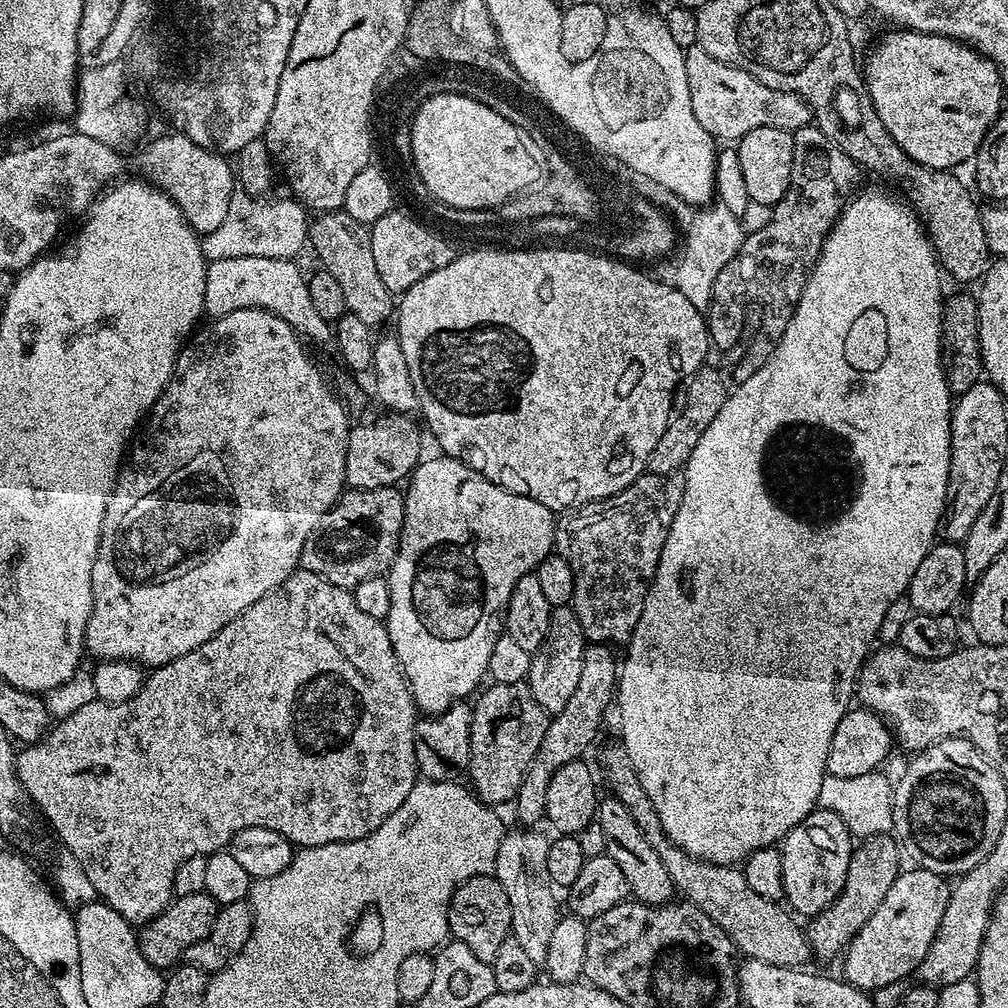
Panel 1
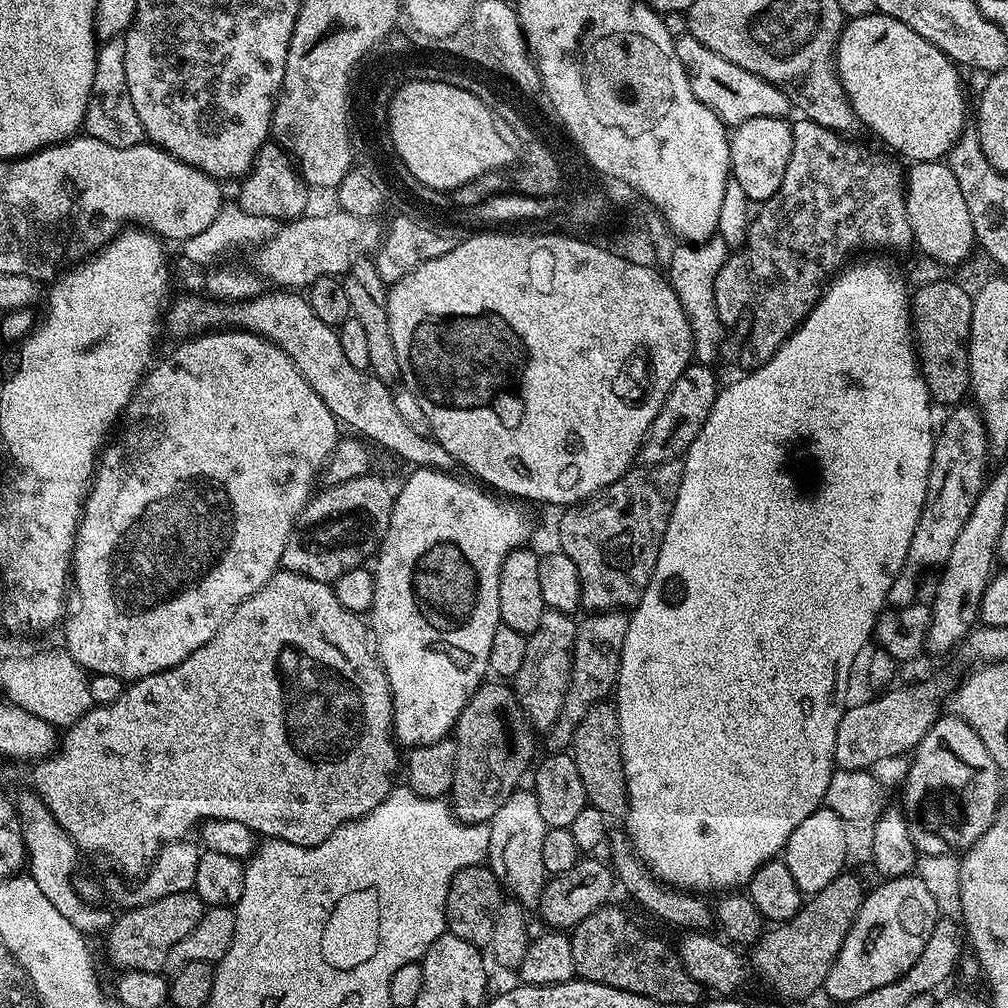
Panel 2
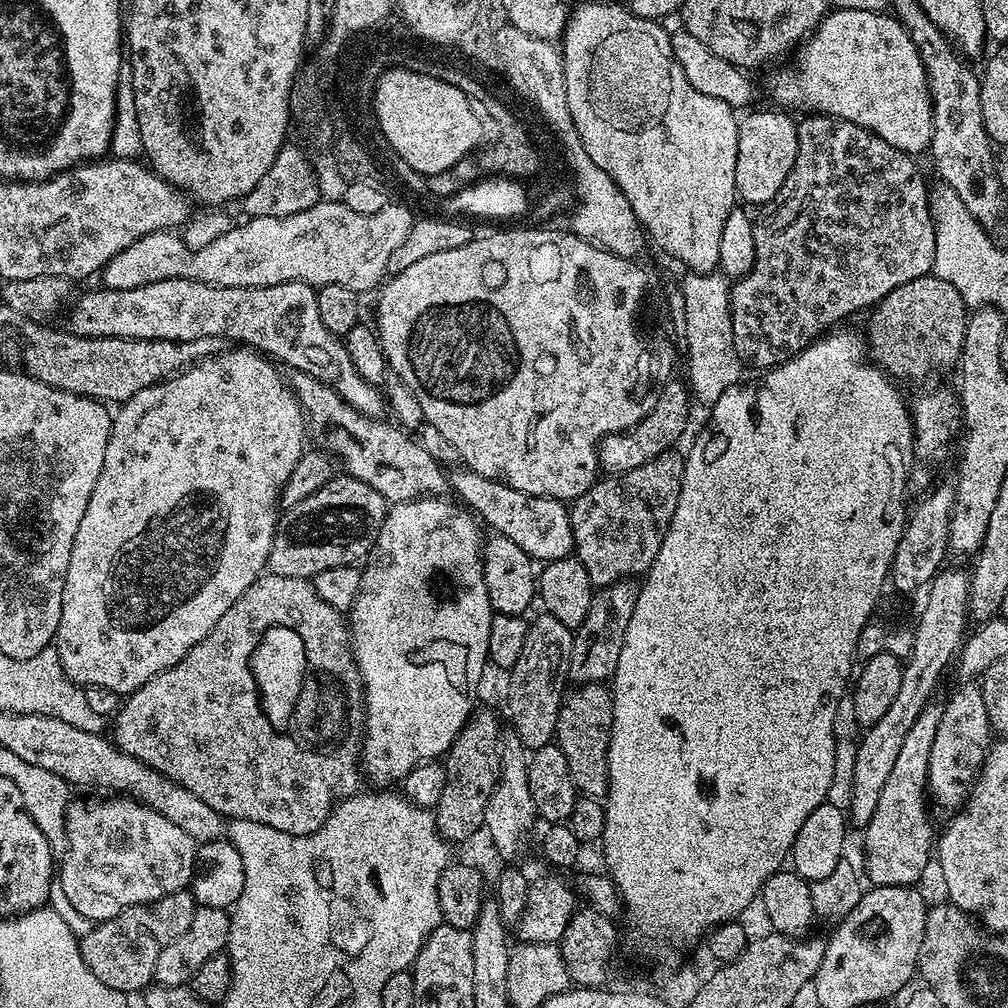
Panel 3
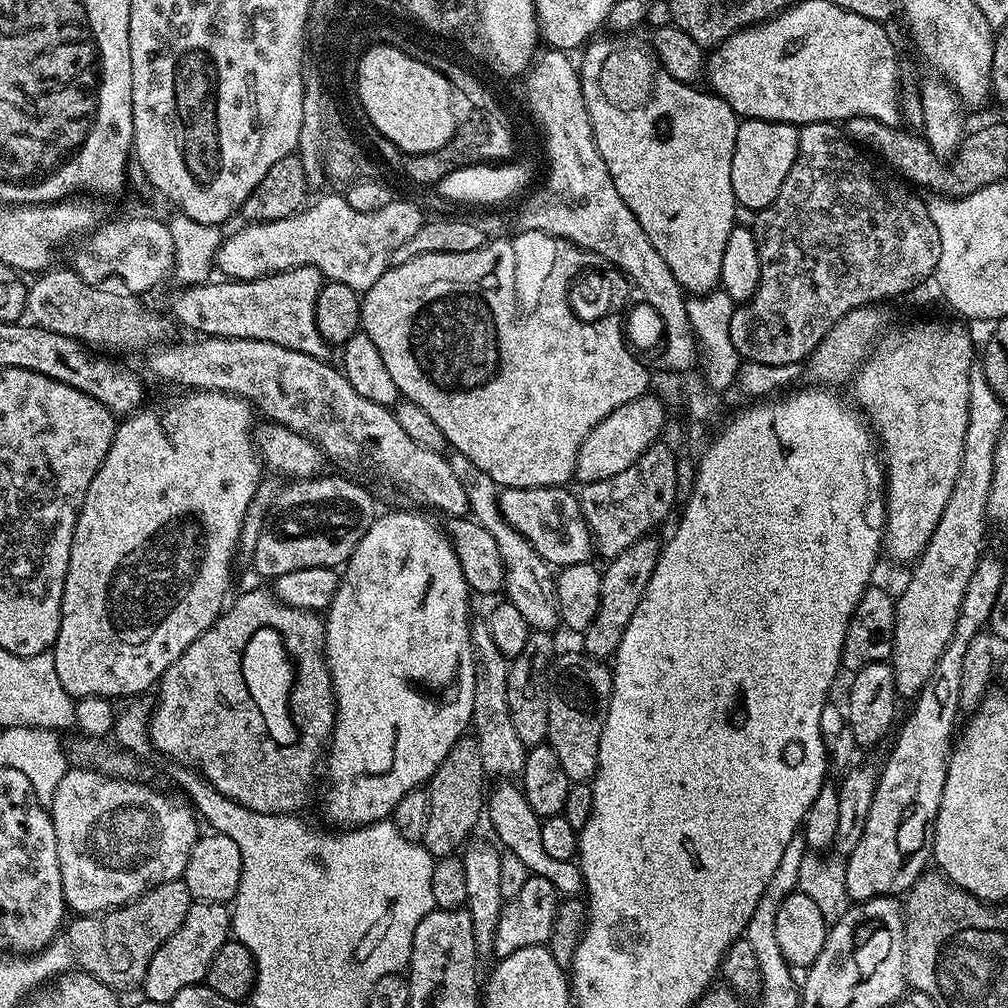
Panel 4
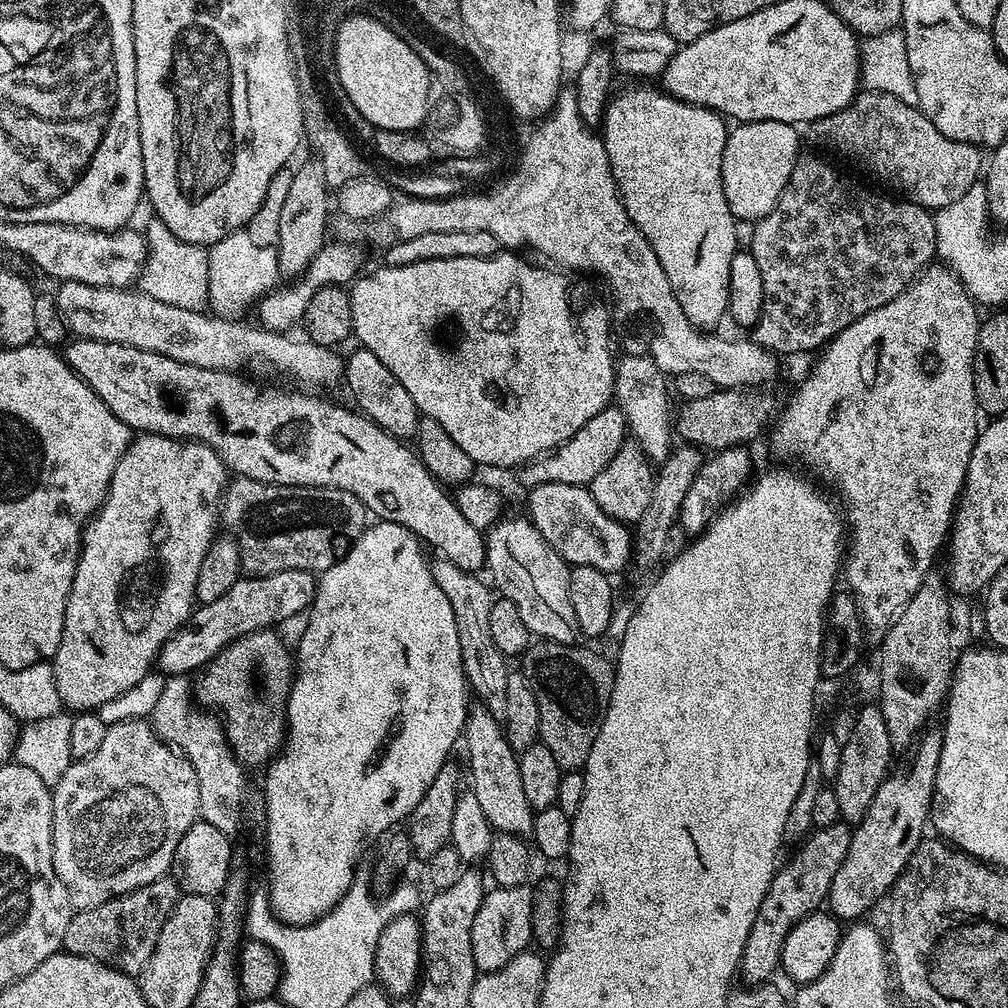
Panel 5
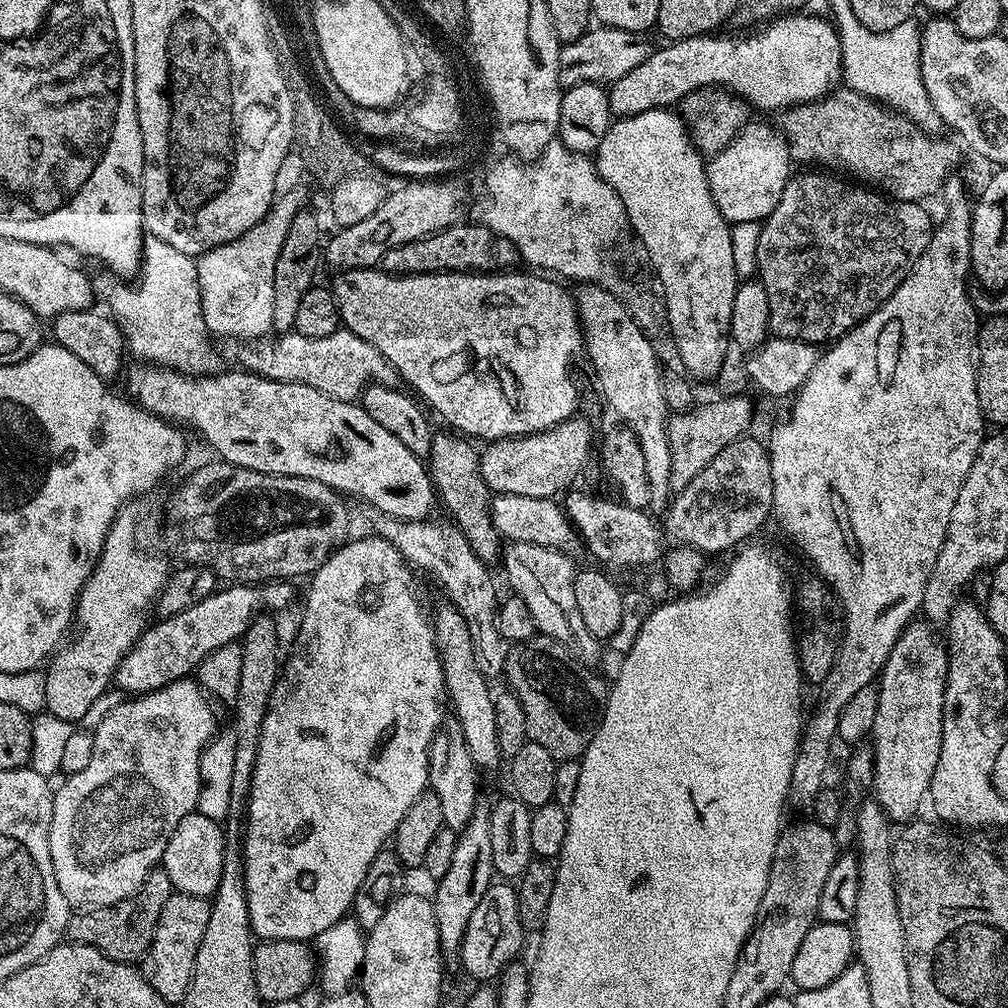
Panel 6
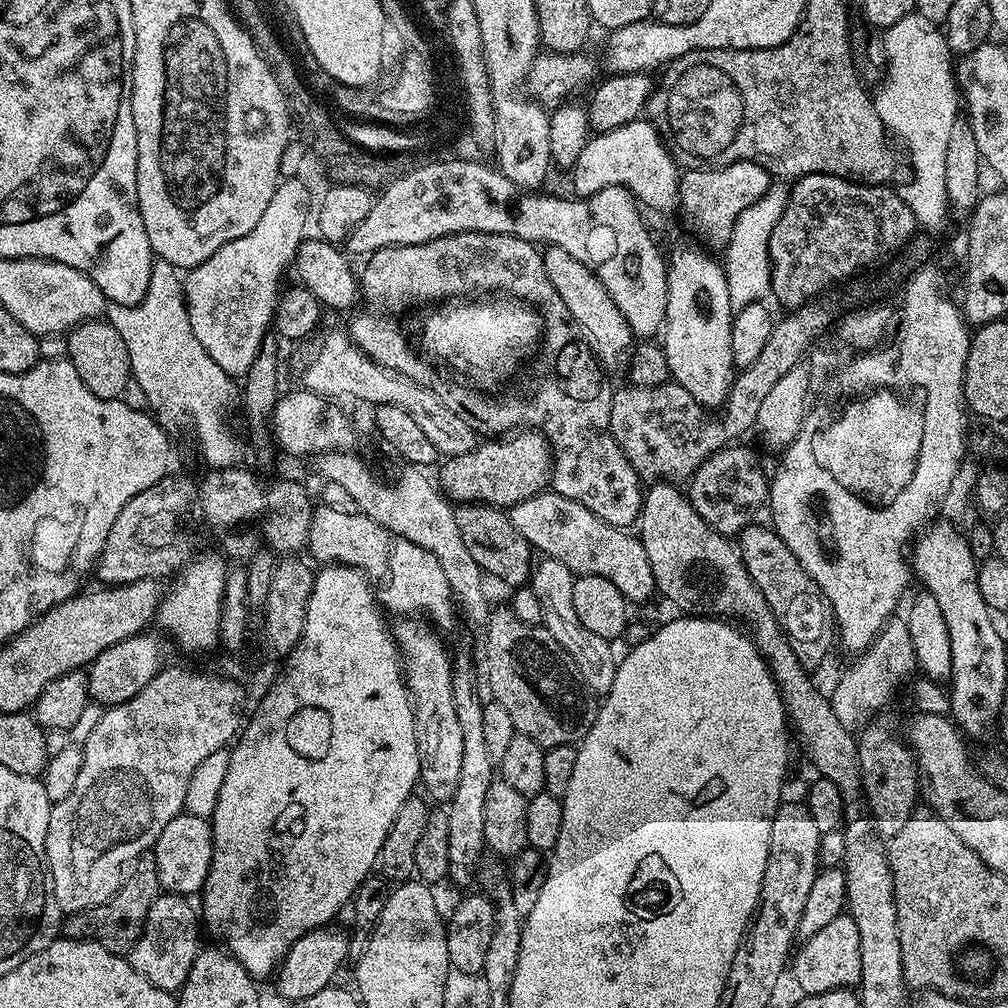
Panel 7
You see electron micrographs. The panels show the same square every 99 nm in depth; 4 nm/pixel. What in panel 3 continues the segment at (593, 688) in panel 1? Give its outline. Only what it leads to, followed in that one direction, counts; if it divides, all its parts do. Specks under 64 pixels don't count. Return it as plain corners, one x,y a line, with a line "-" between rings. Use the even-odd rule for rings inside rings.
632,578
619,580
593,591
590,610
586,610
582,626
574,630
572,637
567,679
573,680
573,685
604,684
611,681
612,675
618,670
618,657
626,642
626,626
630,626
630,618
634,618
634,606
638,606
639,593
640,584

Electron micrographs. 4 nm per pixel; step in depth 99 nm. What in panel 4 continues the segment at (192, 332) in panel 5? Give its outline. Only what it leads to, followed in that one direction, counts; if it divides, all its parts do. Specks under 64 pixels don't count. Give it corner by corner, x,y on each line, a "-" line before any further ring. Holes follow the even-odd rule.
52,268
37,275
29,283
27,296
27,313
39,328
50,330
52,333
62,334
64,337
72,337
79,340
80,343
90,346
98,344
108,348
141,348
147,350
153,346
159,346
165,342
171,341
172,328
174,324
167,315
155,312
152,308
147,308
135,296
119,296
110,294
104,288
90,286
89,283
83,282
81,276
75,269

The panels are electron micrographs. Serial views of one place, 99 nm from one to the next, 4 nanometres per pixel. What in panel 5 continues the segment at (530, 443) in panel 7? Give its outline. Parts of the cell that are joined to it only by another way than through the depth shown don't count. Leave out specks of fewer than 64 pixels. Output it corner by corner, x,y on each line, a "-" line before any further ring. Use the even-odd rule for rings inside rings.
619,407
603,408
566,443
558,445
557,448
553,448
551,452
537,459
529,460
519,469
518,475
520,475
521,482
525,484
525,489
528,490
550,482
591,485
592,480
598,478
598,474
602,474
606,466
610,466
610,458
618,454
618,450
623,446
628,435
628,423
624,420
624,414

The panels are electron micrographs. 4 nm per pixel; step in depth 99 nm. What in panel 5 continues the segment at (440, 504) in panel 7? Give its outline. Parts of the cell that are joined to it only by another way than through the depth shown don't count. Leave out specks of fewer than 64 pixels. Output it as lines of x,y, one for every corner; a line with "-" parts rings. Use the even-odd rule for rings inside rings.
445,558
437,561
432,564
432,573
438,586
442,586
442,594
450,598
450,610
454,610
454,622
458,622
458,642
468,685
475,699
493,716
503,717
510,668
509,665
504,665
507,664
506,657
498,650
498,646
494,646
494,638
490,638
490,606
494,599
493,593
487,583
484,585
479,580
481,577
477,573
462,570

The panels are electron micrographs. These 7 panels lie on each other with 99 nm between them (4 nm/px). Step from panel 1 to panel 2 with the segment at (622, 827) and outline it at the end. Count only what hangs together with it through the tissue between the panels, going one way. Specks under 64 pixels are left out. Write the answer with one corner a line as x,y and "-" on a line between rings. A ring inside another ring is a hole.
613,831
606,841
606,852
612,855
610,867
619,887
621,884
646,911
665,920
668,924
677,924
680,930
712,930
712,928
717,927
713,907
704,901
707,899
696,894
689,894
667,884
661,884
653,876
647,864
632,849
632,841
629,840
627,831

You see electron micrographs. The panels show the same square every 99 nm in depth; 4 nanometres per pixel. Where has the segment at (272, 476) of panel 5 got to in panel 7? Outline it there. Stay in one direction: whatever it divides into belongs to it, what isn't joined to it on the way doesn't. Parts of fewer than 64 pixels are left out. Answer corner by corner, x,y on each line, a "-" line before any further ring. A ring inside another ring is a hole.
299,390
289,396
281,395
273,410
270,431
275,443
280,443
284,452
292,456
309,456
315,458
325,452
348,450
356,440
356,432
352,424
336,408
327,408
325,397
315,392

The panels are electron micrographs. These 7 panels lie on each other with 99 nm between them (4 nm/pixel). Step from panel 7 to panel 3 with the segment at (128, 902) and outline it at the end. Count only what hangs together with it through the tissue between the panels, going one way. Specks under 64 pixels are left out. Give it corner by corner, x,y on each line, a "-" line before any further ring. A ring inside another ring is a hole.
185,890
166,894
149,904
135,904
114,914
114,918
93,923
90,934
79,937
82,962
86,962
90,974
106,982
110,990
143,993
153,983
158,954
190,927
197,907
191,891

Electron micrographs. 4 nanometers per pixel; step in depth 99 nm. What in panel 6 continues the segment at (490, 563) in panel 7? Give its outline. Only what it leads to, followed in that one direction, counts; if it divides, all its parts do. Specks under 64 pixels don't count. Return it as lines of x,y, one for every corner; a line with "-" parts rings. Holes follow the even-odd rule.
437,431
435,435
432,437
432,448
428,451
428,455
426,457
426,467
428,469
429,476
432,477
432,486
436,489
436,494
439,500
439,503
442,505
444,504
444,508
446,511
449,512
451,523
455,524
457,528
459,528
462,535
466,538
466,542
470,542
470,550
474,550
474,554
476,557
482,561
485,562
493,562
492,560
499,561
502,556
502,538
498,534
498,530
494,526
494,522
492,521
492,510
490,507
490,490
489,488
484,484
484,479
482,478
480,474
480,458
477,452
477,449
472,449
471,446
473,445
469,443
465,437
455,434
453,431
446,431
444,432

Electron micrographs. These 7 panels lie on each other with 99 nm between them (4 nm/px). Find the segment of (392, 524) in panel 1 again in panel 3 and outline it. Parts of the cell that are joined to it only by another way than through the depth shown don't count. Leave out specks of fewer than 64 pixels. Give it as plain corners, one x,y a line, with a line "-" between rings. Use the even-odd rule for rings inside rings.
347,474
333,476
330,482
326,482
326,486
322,486
309,497
303,498
279,517
274,542
270,546
267,571
271,575
282,578
311,581
313,576
322,574
322,570
330,570
334,566
347,564
359,565
376,545
385,511
386,502
382,494
374,490
374,486
366,486
366,482
358,482
358,478

